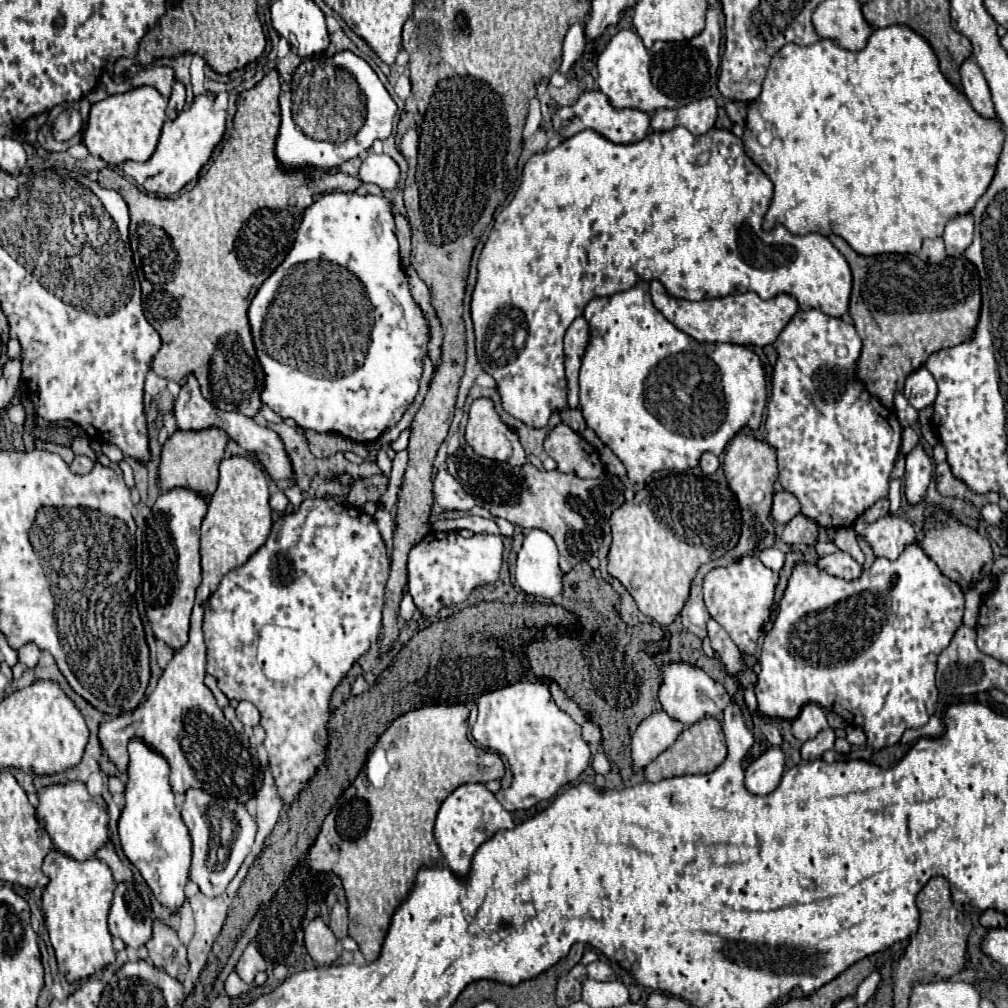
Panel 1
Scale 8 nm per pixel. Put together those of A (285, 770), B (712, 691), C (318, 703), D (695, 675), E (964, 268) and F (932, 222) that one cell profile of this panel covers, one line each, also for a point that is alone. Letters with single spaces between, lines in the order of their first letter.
A C
B D
E
F

